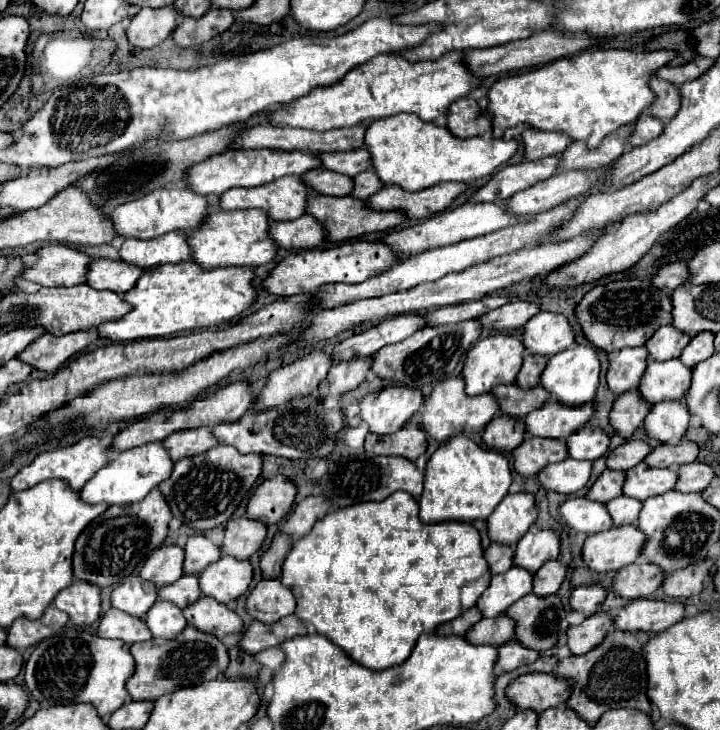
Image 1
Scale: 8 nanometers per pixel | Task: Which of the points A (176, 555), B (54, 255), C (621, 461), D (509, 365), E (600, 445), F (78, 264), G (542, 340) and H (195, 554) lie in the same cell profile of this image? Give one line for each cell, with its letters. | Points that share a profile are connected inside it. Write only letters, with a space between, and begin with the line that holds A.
A
B F
C
D
E
G
H

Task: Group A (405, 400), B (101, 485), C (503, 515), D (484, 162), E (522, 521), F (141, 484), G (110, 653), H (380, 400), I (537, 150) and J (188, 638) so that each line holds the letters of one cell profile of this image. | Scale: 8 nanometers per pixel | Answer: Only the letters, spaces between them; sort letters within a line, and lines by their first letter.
A H
B F
C E
D
G
I
J

